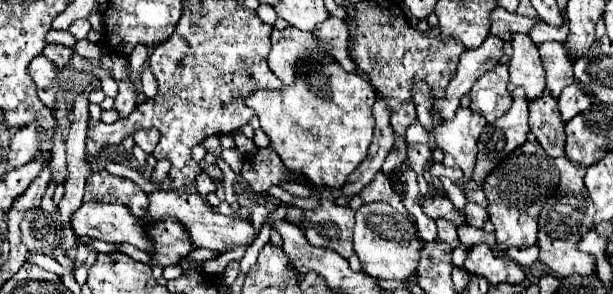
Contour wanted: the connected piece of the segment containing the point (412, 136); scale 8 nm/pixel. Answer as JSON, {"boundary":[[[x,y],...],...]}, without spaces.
{"boundary":[[[413,121],[405,133],[405,139],[407,143],[423,143],[423,145],[429,145],[429,133],[427,129],[419,123],[419,121]]]}

